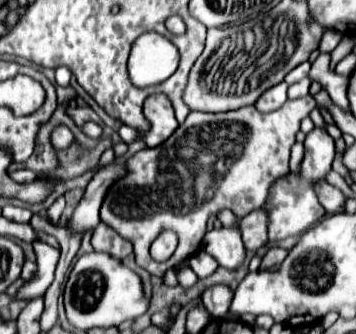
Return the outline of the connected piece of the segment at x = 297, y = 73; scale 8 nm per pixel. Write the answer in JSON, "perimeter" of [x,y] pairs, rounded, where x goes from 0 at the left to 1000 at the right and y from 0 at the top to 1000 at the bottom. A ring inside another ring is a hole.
{"perimeter":[[[854,183],[854,189],[843,189],[837,201],[826,201],[809,225],[803,225],[803,249],[809,254],[820,254],[820,249],[837,249],[837,243],[848,243],[854,231],[865,231],[865,213],[871,213],[871,183]]]}

